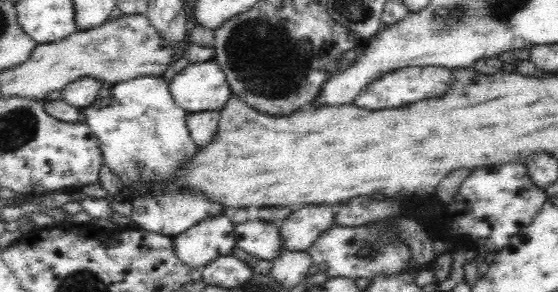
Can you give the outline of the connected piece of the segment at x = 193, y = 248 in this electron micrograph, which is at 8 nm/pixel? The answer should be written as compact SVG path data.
M219 214L173 235L176 257L186 265L203 269L211 261L232 254L236 238L230 219L231 214Z

